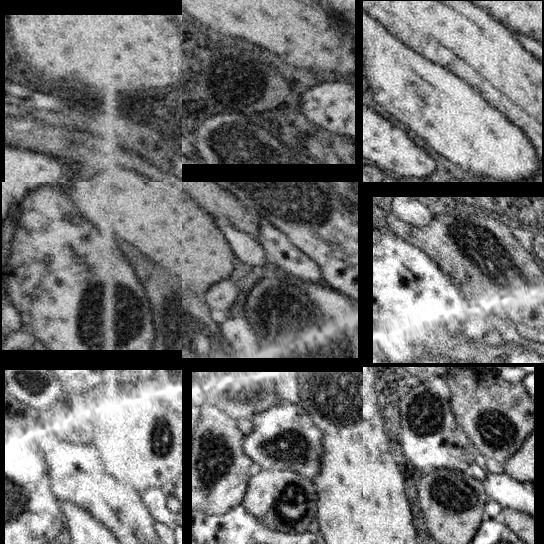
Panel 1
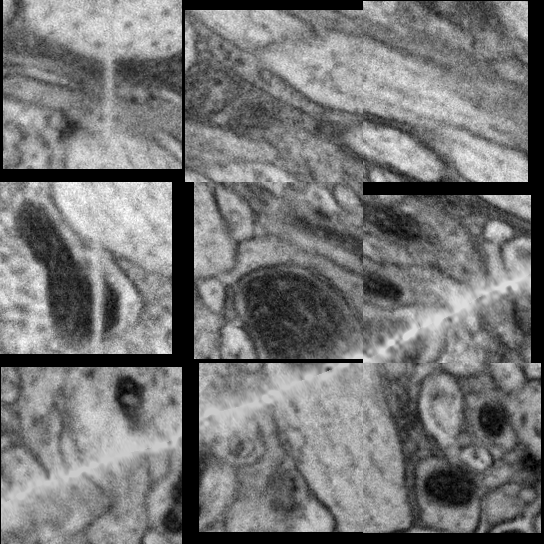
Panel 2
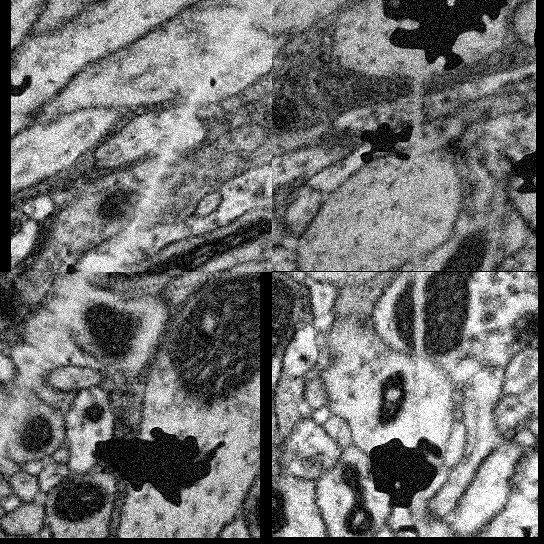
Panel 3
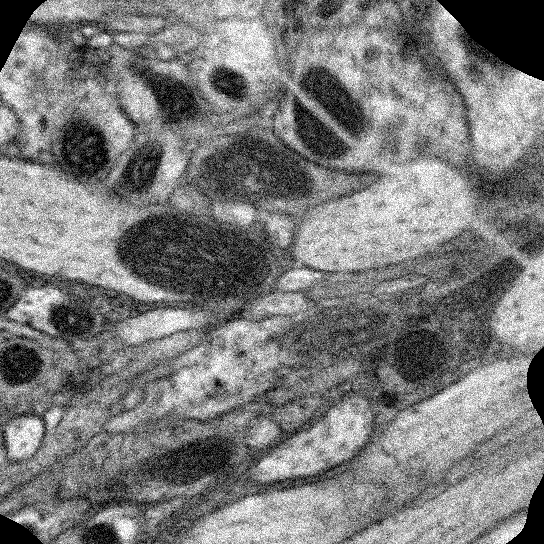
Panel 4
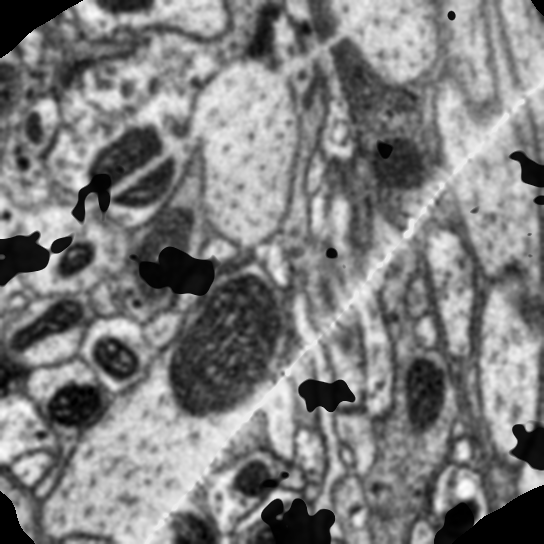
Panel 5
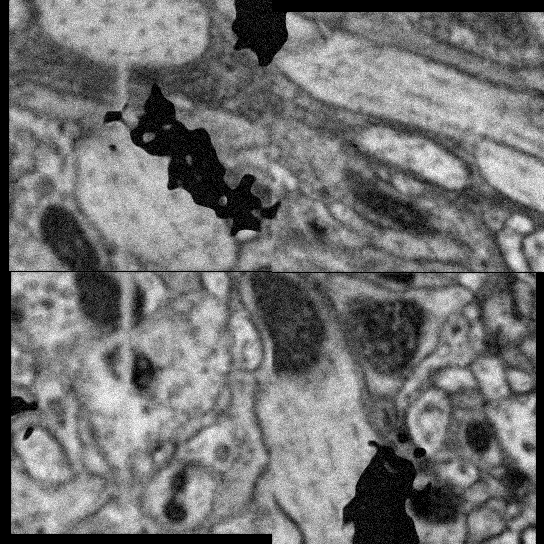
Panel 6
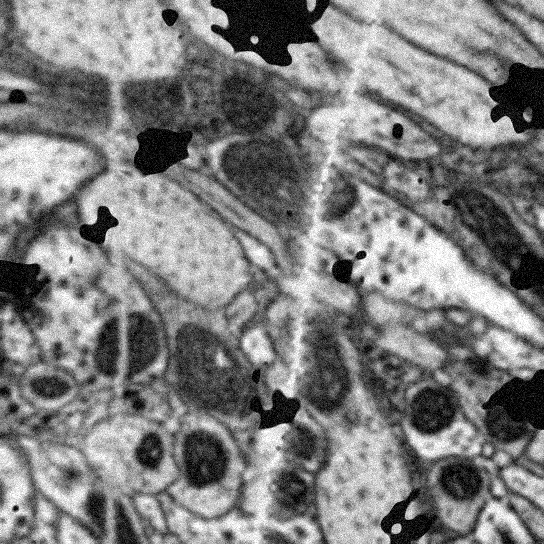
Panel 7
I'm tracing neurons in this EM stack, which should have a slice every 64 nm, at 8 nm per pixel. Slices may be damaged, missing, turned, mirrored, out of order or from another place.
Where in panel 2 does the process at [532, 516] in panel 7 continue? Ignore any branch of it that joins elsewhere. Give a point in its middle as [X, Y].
[498, 507]

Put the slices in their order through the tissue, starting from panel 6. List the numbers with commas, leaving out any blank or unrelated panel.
6, 2, 3, 5, 4, 1, 7

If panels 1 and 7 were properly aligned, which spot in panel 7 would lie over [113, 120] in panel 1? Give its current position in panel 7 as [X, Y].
[117, 109]

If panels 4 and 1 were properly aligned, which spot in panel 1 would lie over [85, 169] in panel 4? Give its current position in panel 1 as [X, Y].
[303, 496]

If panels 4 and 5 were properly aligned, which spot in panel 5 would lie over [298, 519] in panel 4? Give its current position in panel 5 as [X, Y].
[510, 324]

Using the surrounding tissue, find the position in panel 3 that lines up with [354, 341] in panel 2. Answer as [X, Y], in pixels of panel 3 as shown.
[179, 340]

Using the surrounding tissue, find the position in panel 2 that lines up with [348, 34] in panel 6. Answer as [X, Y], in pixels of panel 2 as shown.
[344, 36]

